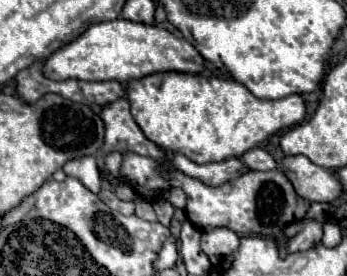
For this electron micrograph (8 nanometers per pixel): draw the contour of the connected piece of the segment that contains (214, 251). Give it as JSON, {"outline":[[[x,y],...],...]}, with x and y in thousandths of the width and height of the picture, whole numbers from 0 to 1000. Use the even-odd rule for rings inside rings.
{"outline":[[[614,830],[602,844],[579,851],[579,902],[591,924],[666,924],[689,895],[683,844],[660,830]]]}

